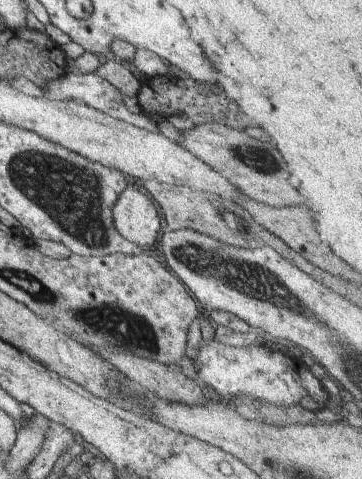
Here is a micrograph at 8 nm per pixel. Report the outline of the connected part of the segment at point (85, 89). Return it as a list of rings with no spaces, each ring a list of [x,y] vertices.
[[[95,73],[68,74],[48,82],[43,89],[49,101],[81,101],[110,117],[143,127],[145,130],[159,132],[157,124],[151,122],[143,113],[131,113],[123,103],[122,94],[111,83]]]

